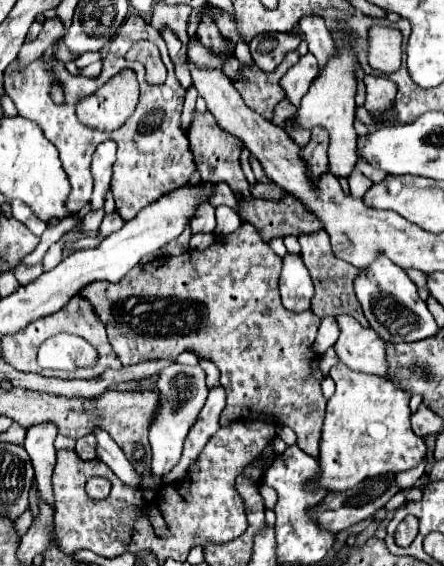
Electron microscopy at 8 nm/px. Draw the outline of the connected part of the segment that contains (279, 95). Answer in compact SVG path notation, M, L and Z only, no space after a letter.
M297 49L287 53L287 57L279 65L279 69L275 69L275 73L259 73L259 69L255 67L243 69L243 73L247 73L247 81L243 81L243 85L235 81L235 87L239 89L243 101L251 101L253 111L263 115L265 119L271 119L275 105L283 99L283 89L279 85L279 79L287 73L289 67L293 67L299 61L299 57L301 55Z

